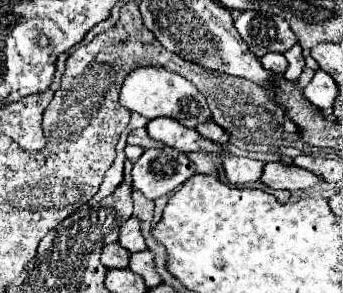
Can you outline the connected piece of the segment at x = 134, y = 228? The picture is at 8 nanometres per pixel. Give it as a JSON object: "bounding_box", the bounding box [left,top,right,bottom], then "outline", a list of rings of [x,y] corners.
{"bounding_box":[120,216,146,252],"outline":[[[130,216],[120,230],[120,246],[124,246],[128,252],[140,252],[146,250],[144,236],[140,232],[140,220],[136,216]]]}

